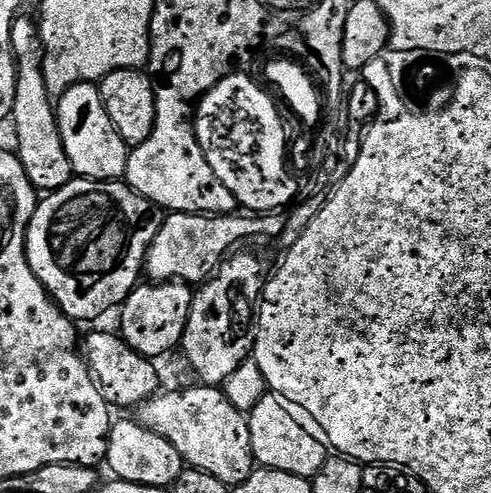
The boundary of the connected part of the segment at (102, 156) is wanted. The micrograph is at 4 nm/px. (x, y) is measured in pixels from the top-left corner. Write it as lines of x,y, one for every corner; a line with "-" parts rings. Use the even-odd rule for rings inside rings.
85,81
68,87
56,101
58,130
64,151
74,165
75,174
87,181
116,181
126,176
128,146
122,142
108,111
102,102
102,91
97,84

